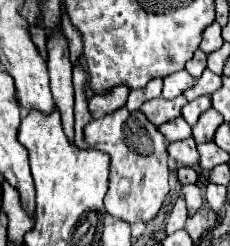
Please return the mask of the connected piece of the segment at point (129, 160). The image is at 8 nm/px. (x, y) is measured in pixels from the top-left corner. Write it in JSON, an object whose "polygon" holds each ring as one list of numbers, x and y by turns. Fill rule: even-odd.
{"polygon":[[125,106,117,112,91,120,85,126,85,140,91,148,103,150,111,156,111,178,105,196,105,210,129,224,137,218,149,222,157,216,169,194,169,166,167,144,169,140,153,126,141,110,129,112]]}

